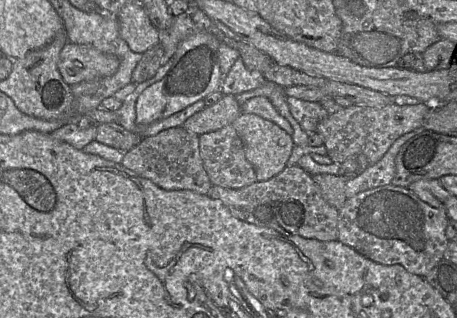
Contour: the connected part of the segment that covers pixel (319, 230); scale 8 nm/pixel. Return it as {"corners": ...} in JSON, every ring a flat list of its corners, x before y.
{"corners":[[295,165,286,166,266,181,231,189,212,185,207,195,220,200,238,219,261,227,268,227,285,235,299,235,319,241,338,239,338,209,323,197,312,175]]}

